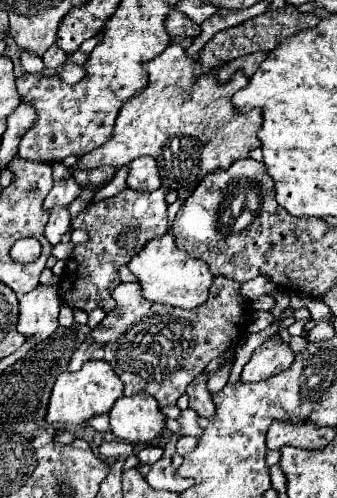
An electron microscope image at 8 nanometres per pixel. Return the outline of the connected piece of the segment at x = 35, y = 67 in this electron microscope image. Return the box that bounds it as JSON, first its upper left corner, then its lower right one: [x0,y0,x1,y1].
[20,50,44,74]

